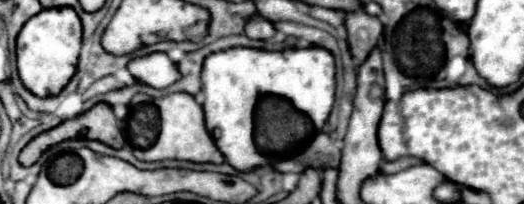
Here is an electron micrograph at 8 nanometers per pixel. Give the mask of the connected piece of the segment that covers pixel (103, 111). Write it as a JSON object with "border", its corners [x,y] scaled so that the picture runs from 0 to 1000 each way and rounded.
{"border":[[[189,505],[177,534],[155,554],[143,583],[128,583],[116,613],[101,623],[97,642],[86,642],[71,662],[36,760],[36,799],[55,819],[71,799],[78,750],[86,750],[94,721],[128,691],[128,681],[181,681],[208,721],[231,730],[239,711],[239,681],[227,642],[223,583],[204,505]]]}

